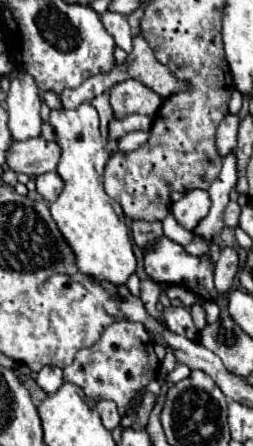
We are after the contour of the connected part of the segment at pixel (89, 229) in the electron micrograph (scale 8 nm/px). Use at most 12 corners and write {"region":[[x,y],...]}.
{"region":[[91,104],[51,110],[65,188],[49,204],[77,268],[125,284],[135,254],[103,190]]}

